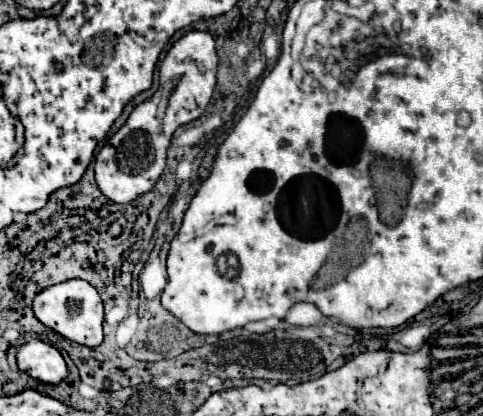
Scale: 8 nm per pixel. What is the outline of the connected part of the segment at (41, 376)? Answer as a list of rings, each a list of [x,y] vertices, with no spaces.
[[[30,340],[20,346],[18,368],[44,384],[60,384],[68,376],[62,354],[42,340]]]

